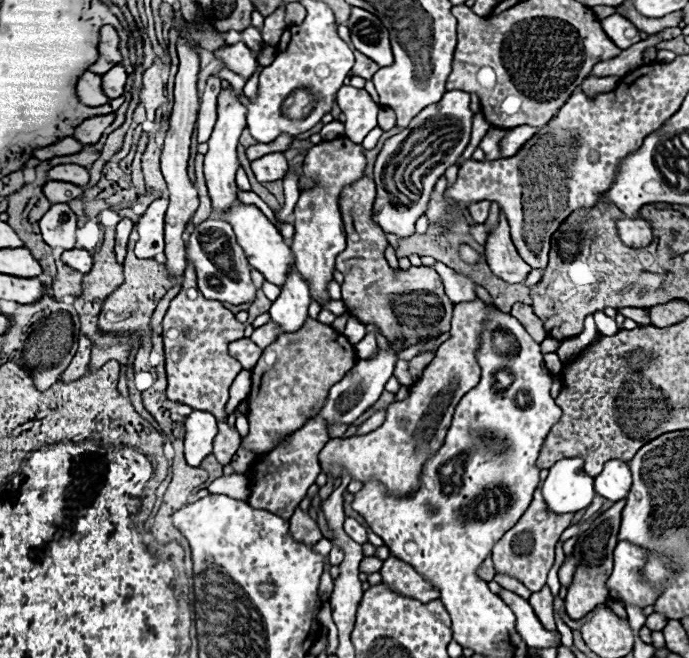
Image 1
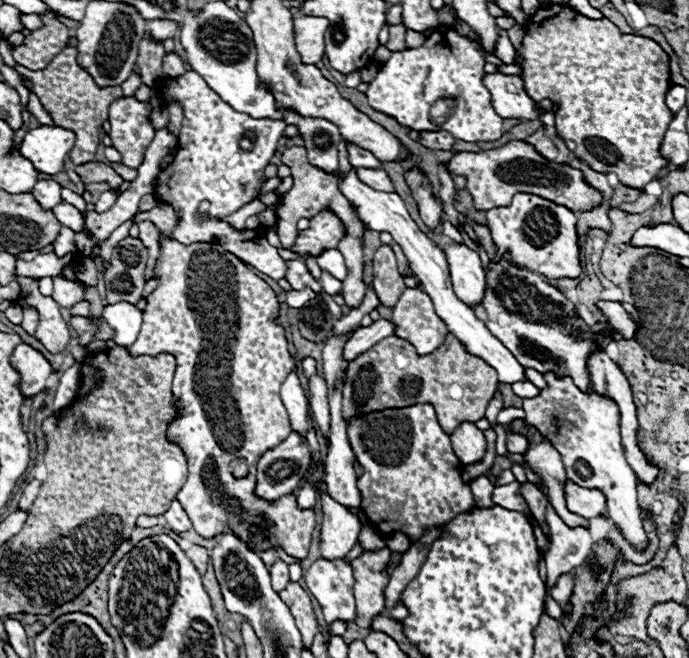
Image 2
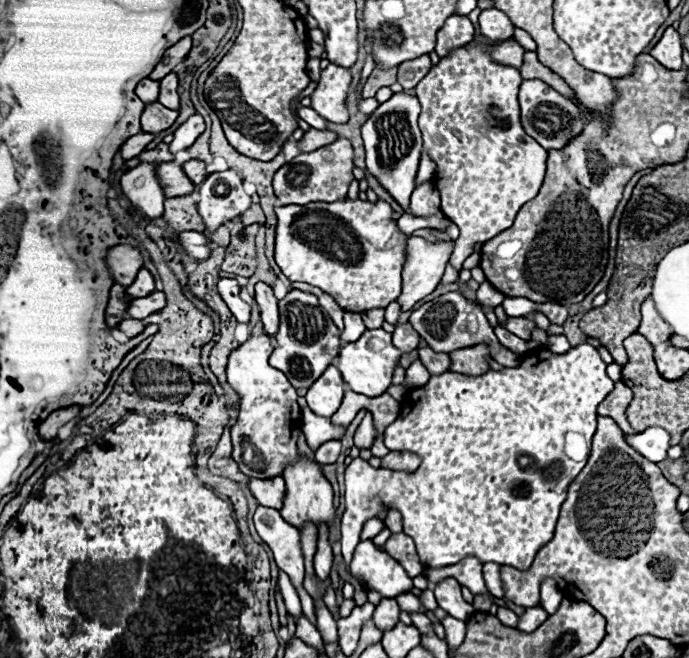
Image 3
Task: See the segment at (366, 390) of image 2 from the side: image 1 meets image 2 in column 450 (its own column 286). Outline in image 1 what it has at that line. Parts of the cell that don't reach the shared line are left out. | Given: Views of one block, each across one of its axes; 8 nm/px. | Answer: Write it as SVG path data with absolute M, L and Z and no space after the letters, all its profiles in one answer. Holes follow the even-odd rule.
M308 317L302 330L278 336L278 340L262 352L252 370L252 390L248 396L250 432L242 440L242 448L256 454L268 452L280 436L298 430L306 422L306 416L312 416L314 408L326 400L330 384L338 382L354 366L352 346L343 334L338 333L332 326ZM284 386L290 390L286 396L280 394L280 388Z

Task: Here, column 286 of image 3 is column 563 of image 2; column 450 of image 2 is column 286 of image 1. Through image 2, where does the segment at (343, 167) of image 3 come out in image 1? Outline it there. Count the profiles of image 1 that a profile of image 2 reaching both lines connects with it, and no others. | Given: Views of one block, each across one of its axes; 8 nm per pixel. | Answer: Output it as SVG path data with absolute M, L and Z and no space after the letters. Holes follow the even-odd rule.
M266 154L252 162L252 172L258 182L276 182L282 180L288 172L290 164L284 158L284 154Z

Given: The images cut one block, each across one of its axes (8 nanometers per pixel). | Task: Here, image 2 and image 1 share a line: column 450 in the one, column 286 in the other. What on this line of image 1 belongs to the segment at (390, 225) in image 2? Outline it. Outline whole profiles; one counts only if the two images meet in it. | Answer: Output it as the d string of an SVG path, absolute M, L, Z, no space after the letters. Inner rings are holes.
M294 270L288 274L286 286L282 288L278 300L270 308L272 322L278 324L284 332L298 332L308 318L310 292L304 278Z

